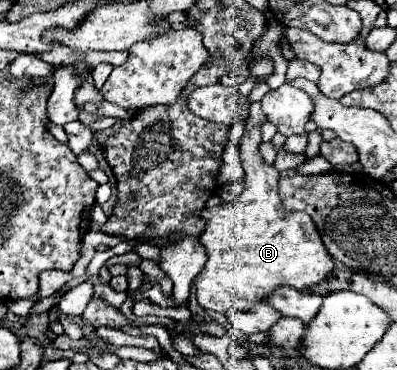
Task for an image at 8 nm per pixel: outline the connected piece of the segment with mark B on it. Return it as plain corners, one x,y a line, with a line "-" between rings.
260,103
250,105
250,119
246,123
246,131
240,139
240,159
246,171
246,185
244,193
232,201
232,203
220,203
216,207
204,207
196,215
206,221
204,231
198,235
200,245
206,249
206,265
196,275
196,299
200,307
212,309
218,313
226,313
230,307
234,309
252,309
252,305
260,303
272,289
280,285
294,287
298,291
308,291
320,281
324,281
326,273
334,269
334,261
330,253
326,251
318,229
314,227
312,219
306,213
288,213
282,207
282,201
278,197
278,169
274,165
266,165
262,155
258,153
258,145
262,143
260,137
260,125
264,123
264,115
260,109

